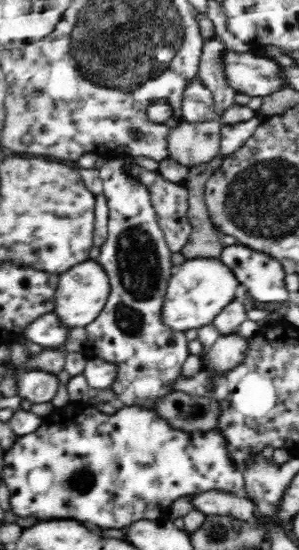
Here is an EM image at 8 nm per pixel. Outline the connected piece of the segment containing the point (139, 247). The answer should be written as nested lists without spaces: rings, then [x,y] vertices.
[[[115,158],[115,159],[105,159],[101,168],[99,168],[100,177],[102,180],[103,194],[107,199],[107,204],[109,207],[109,218],[108,218],[108,237],[107,240],[100,246],[101,250],[99,253],[99,264],[103,267],[103,270],[106,270],[106,273],[109,277],[109,282],[111,287],[107,302],[103,307],[103,310],[99,313],[99,316],[95,319],[94,322],[91,322],[86,327],[87,333],[87,352],[91,357],[98,357],[103,359],[103,361],[109,361],[111,363],[115,363],[118,366],[118,375],[114,380],[114,383],[110,387],[110,389],[115,392],[115,394],[119,395],[118,405],[125,406],[133,406],[139,405],[143,408],[149,408],[153,410],[155,402],[166,396],[167,394],[172,393],[172,387],[174,386],[175,380],[182,374],[182,366],[185,364],[185,360],[190,356],[188,350],[188,341],[185,337],[184,332],[175,331],[169,329],[165,323],[163,323],[162,308],[164,305],[165,293],[167,292],[167,287],[169,284],[169,279],[173,274],[173,270],[176,268],[171,263],[171,251],[170,246],[165,241],[165,237],[163,231],[161,231],[161,227],[159,227],[159,223],[157,223],[157,213],[155,213],[155,209],[153,205],[151,205],[151,201],[149,201],[149,191],[147,191],[147,187],[140,183],[133,175],[127,175],[125,171],[123,171],[124,166],[124,158]]]

